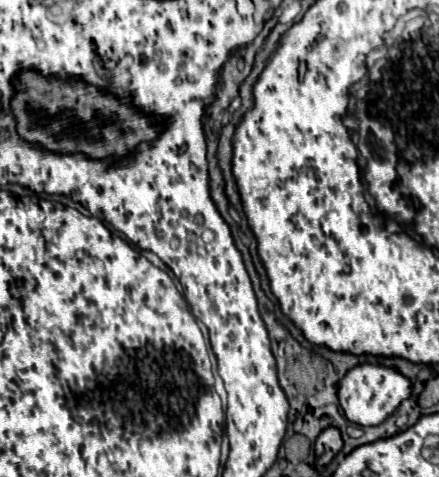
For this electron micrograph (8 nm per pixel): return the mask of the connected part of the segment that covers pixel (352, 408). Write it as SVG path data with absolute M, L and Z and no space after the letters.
M362 364L352 368L344 380L340 382L340 406L346 414L346 418L360 426L378 426L382 424L402 400L406 400L412 394L412 384L402 374L398 374L392 368L384 368L378 364Z

